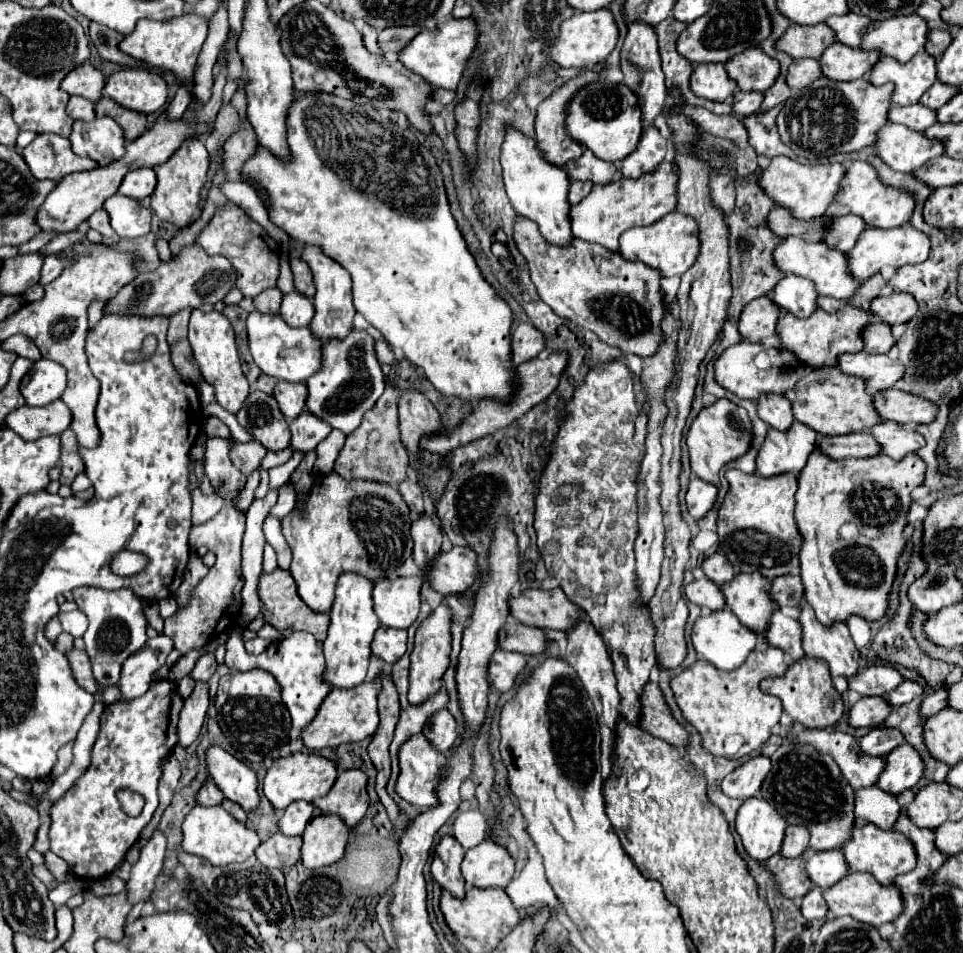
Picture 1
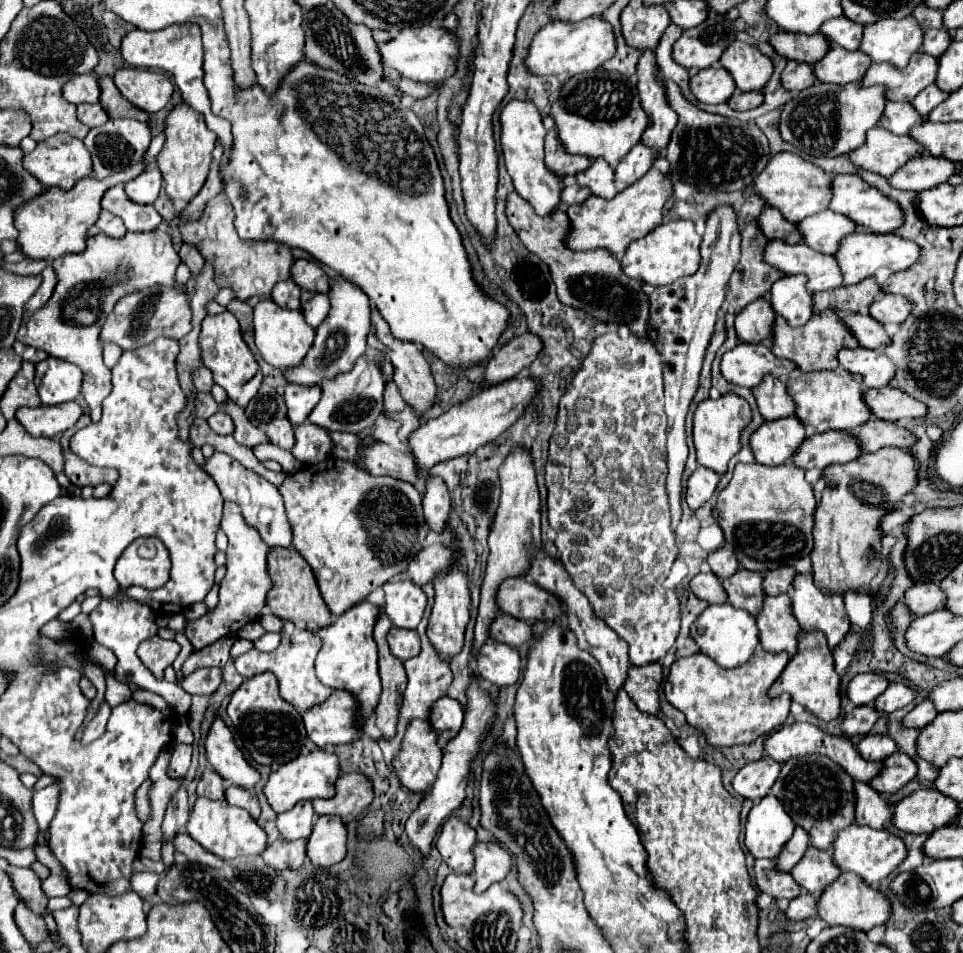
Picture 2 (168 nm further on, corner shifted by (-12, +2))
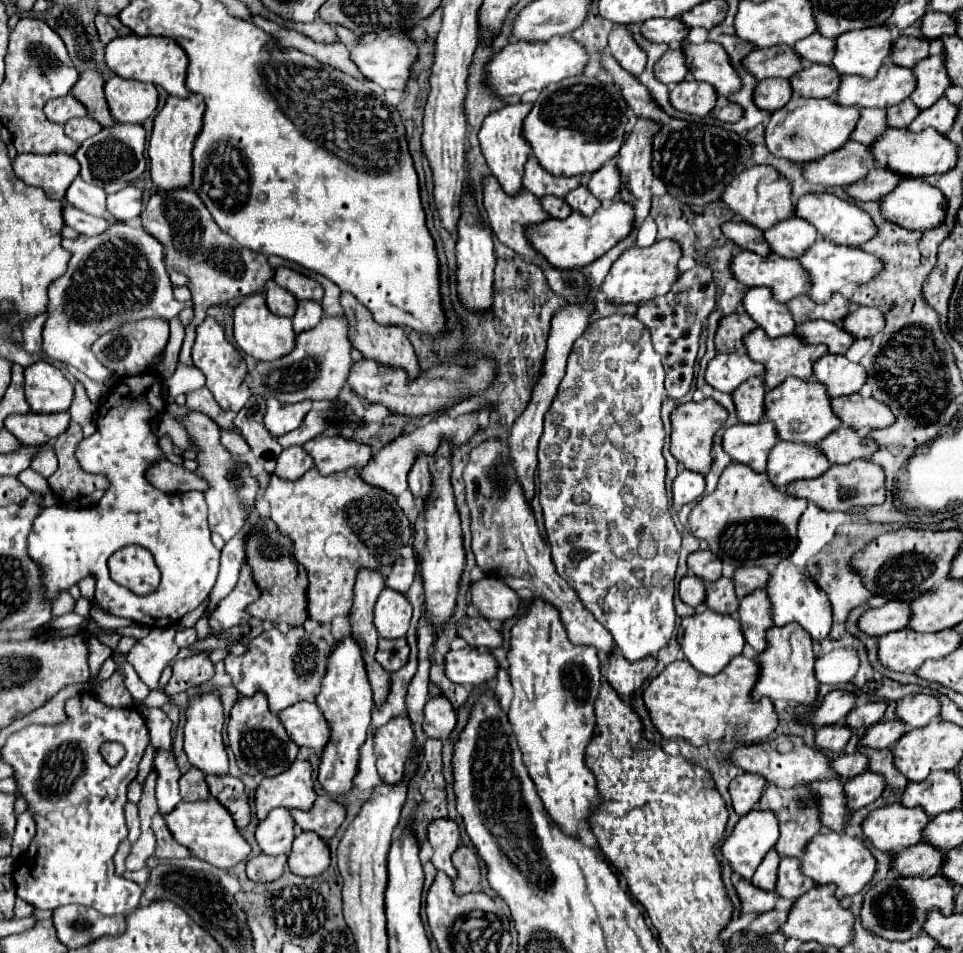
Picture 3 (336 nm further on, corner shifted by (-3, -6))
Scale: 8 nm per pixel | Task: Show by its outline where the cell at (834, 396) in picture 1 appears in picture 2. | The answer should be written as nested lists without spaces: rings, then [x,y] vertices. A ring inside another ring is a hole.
[[[832,369],[832,371],[806,373],[800,377],[800,381],[804,383],[804,387],[792,391],[796,415],[804,425],[812,427],[816,433],[824,433],[830,429],[852,431],[870,419],[872,411],[868,411],[864,403],[864,389],[860,375],[852,375],[844,369]]]

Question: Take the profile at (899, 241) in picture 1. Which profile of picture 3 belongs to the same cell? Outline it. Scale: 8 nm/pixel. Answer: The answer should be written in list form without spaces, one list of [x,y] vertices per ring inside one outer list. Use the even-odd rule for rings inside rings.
[[[817,239],[815,247],[811,247],[809,251],[805,251],[801,257],[799,257],[799,263],[801,267],[809,273],[809,279],[811,279],[811,291],[809,291],[809,297],[815,301],[815,303],[827,303],[827,299],[839,291],[845,283],[869,283],[871,277],[875,277],[883,265],[879,263],[879,259],[875,259],[873,255],[861,251],[861,249],[855,249],[855,247],[841,247],[841,245],[835,245],[827,239]]]

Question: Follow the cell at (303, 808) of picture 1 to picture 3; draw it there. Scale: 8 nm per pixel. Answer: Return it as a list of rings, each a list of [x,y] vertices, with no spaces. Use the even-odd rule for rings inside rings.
[[[271,809],[257,825],[255,839],[265,855],[287,855],[295,839],[295,821],[287,809]]]

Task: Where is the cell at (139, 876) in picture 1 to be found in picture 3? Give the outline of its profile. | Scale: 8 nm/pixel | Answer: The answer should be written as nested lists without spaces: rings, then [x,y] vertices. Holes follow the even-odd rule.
[[[157,749],[153,767],[157,771],[155,793],[157,793],[157,801],[159,801],[159,813],[165,815],[181,801],[179,785],[177,785],[181,771],[177,767],[175,753],[171,749]]]

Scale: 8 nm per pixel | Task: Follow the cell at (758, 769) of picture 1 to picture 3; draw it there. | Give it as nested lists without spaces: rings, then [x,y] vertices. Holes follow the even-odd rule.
[[[741,773],[731,781],[729,795],[731,795],[731,801],[733,801],[733,809],[739,817],[747,815],[757,805],[765,783],[767,781],[763,777],[751,775],[751,773]]]

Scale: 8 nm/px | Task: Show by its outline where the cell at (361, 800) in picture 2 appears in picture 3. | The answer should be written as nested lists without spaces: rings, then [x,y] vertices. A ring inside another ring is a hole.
[[[321,795],[315,799],[315,803],[309,811],[291,809],[291,817],[295,819],[297,827],[301,827],[303,831],[313,831],[321,839],[327,841],[341,827],[343,819],[345,819],[345,809],[343,809],[343,805],[329,799],[327,795]]]

